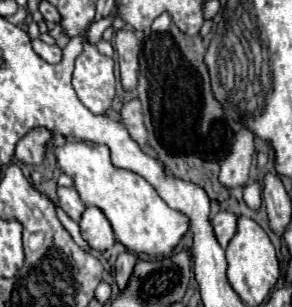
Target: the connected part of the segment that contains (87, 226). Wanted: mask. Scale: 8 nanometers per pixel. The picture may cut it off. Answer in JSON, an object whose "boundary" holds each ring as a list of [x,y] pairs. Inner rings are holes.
{"boundary":[[[88,207],[78,225],[80,225],[82,237],[94,251],[104,253],[116,243],[116,237],[108,219],[104,219],[104,213],[96,211],[96,207]]]}

